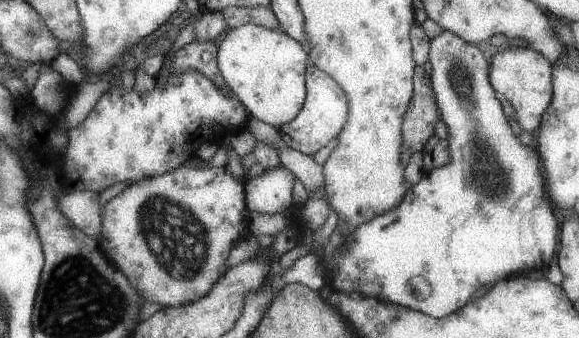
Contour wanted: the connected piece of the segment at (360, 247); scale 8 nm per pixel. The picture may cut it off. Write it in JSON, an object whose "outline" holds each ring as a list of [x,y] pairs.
{"outline":[[[441,31],[437,37],[428,41],[428,61],[431,64],[432,91],[435,93],[435,101],[439,107],[440,121],[446,126],[450,161],[447,166],[433,169],[429,174],[409,187],[407,194],[401,199],[401,202],[393,207],[393,211],[385,211],[369,222],[359,225],[347,235],[346,241],[338,245],[327,259],[327,265],[324,270],[324,280],[330,291],[339,291],[339,293],[359,293],[361,297],[375,297],[377,301],[383,303],[395,303],[406,309],[425,313],[431,317],[443,317],[461,310],[469,301],[471,295],[482,285],[491,281],[503,280],[509,276],[521,275],[527,269],[537,269],[545,265],[557,245],[557,221],[553,217],[553,211],[545,199],[543,191],[543,179],[539,173],[539,161],[533,151],[523,147],[512,135],[511,128],[508,125],[508,119],[504,115],[502,98],[496,96],[495,89],[492,88],[491,81],[488,79],[489,62],[475,44],[466,43],[459,36],[449,31]]]}

